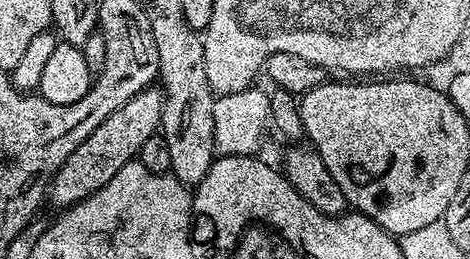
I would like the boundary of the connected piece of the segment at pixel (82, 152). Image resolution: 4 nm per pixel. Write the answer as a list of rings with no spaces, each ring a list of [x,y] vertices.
[[[156,86],[134,94],[126,106],[118,106],[118,110],[114,110],[114,114],[110,114],[110,118],[106,118],[106,122],[102,122],[102,126],[98,126],[98,130],[94,130],[94,134],[90,134],[90,138],[86,138],[86,142],[82,142],[82,146],[78,146],[70,158],[66,158],[66,162],[62,162],[48,190],[50,204],[52,200],[56,210],[71,208],[90,194],[102,190],[102,186],[106,186],[106,182],[110,182],[110,178],[122,170],[122,166],[139,157],[146,138],[160,132],[163,113],[164,93]]]

